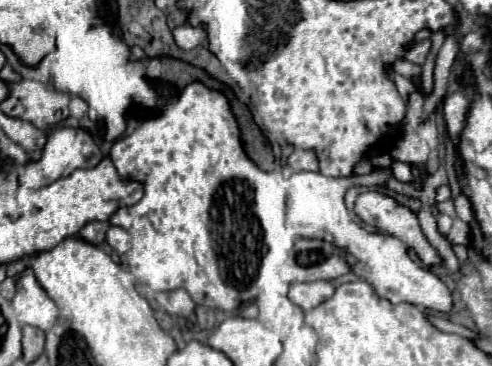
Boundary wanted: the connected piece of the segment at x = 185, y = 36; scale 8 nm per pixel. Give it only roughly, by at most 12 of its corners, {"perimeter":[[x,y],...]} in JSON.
{"perimeter":[[178,26],[174,42],[182,50],[204,44],[204,28]]}

